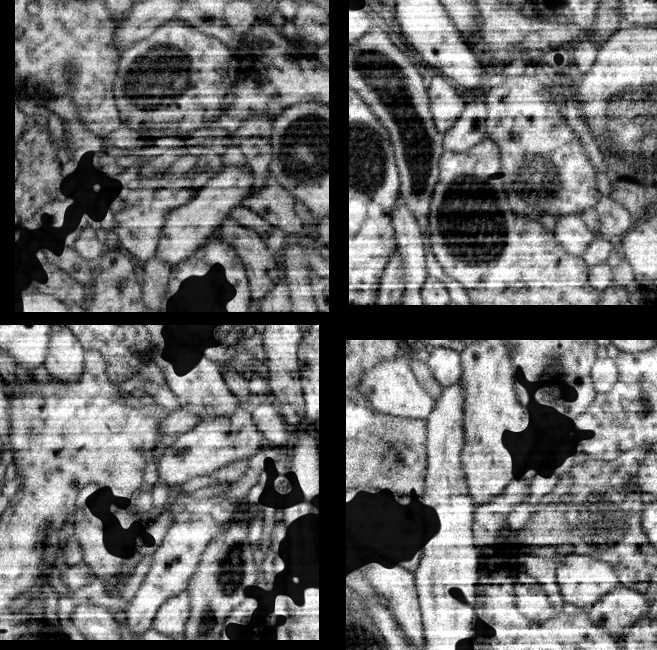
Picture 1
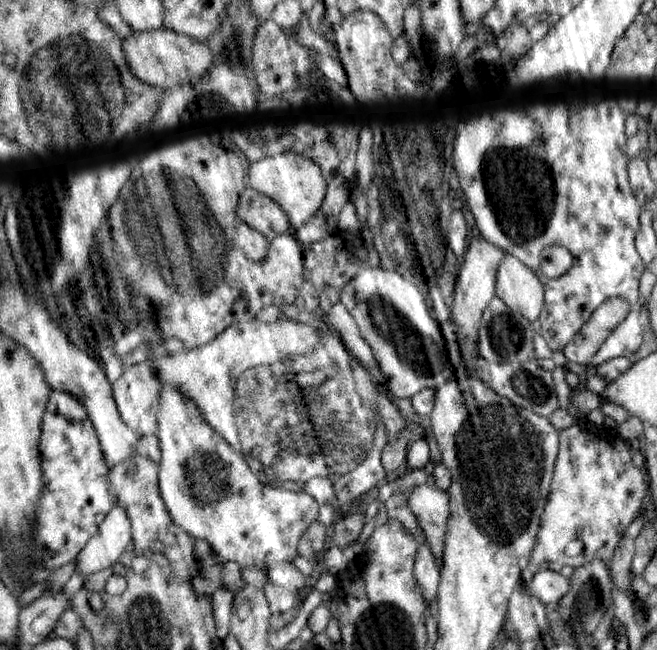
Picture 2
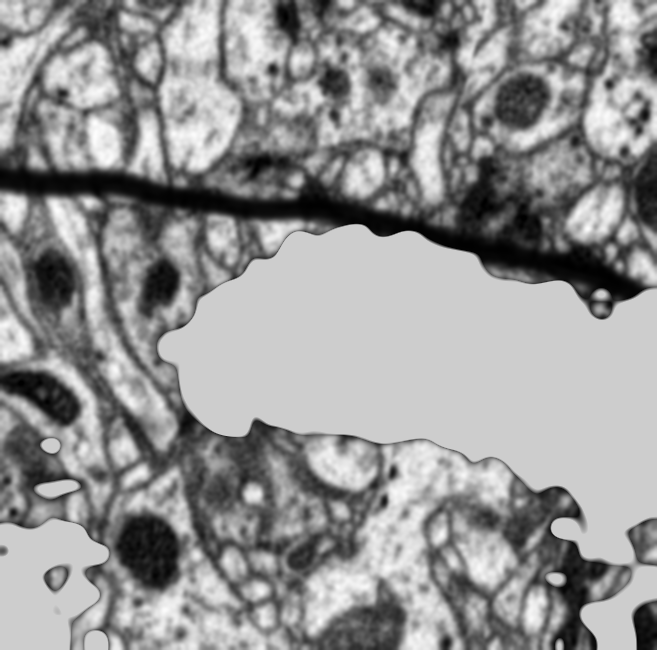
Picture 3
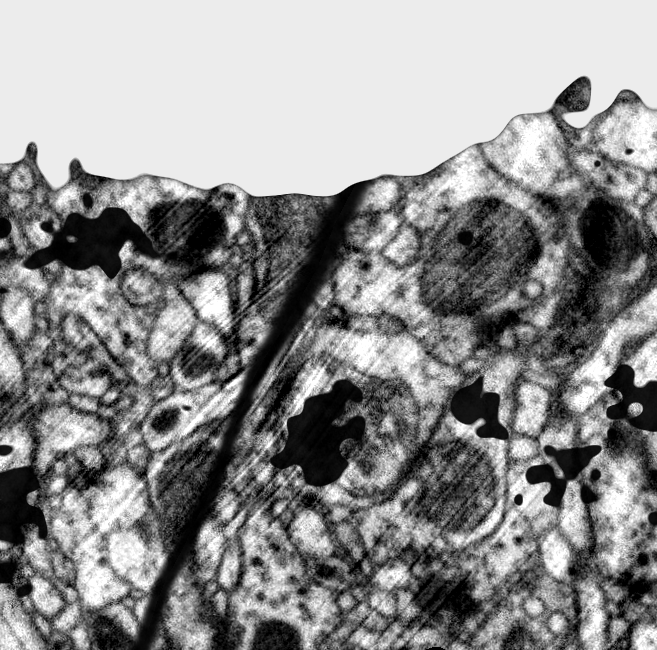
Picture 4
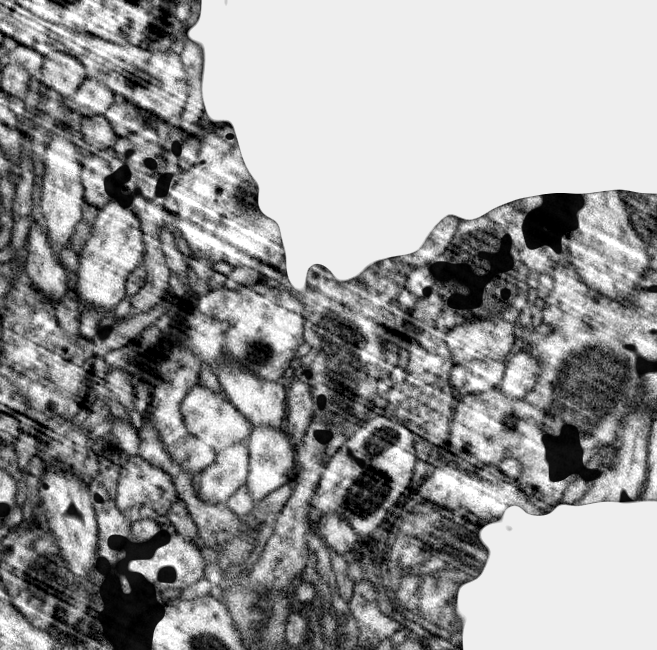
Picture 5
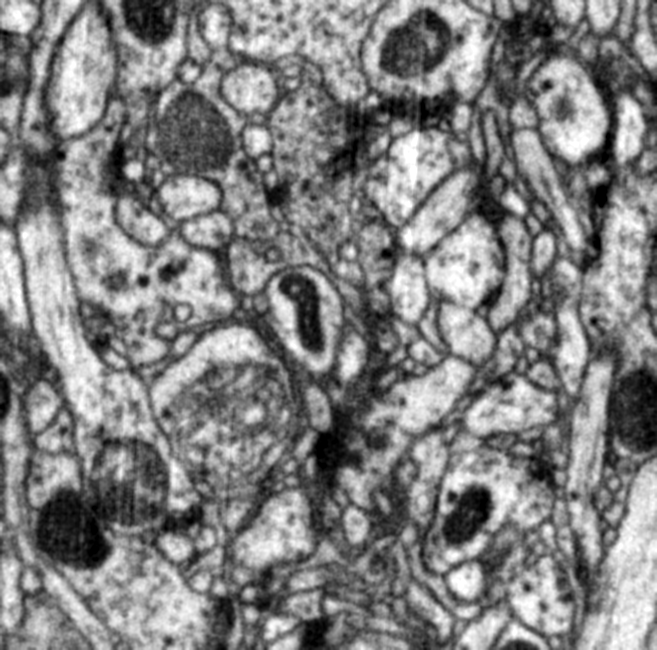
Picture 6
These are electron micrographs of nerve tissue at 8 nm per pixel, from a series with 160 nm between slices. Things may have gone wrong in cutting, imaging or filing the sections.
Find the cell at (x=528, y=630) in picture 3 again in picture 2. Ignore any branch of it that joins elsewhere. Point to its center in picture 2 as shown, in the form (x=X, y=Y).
(x=549, y=587)

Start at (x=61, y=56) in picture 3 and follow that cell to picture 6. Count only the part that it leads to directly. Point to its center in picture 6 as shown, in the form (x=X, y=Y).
(x=21, y=16)

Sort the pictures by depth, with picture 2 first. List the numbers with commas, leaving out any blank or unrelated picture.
2, 4, 5, 6, 1, 3

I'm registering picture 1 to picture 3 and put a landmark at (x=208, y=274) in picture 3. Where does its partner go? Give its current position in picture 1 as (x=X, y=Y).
(x=510, y=628)

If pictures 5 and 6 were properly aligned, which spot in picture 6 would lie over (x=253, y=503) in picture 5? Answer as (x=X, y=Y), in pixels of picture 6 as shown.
(x=428, y=349)

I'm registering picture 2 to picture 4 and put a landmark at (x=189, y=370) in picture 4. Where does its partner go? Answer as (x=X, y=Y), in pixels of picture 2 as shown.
(x=505, y=337)

